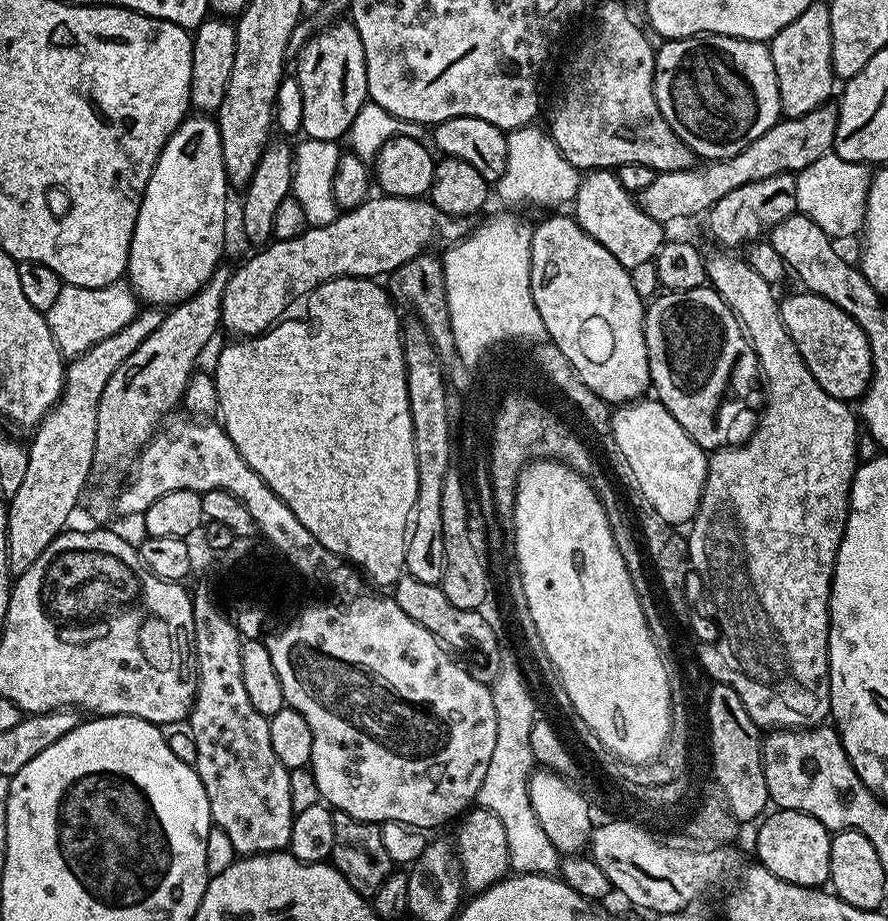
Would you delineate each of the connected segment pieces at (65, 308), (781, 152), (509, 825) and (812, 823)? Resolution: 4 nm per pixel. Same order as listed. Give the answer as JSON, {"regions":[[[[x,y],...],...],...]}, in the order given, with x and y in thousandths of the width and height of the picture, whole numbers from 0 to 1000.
{"regions":[[[[132,306],[114,313],[93,313],[82,308],[72,308],[62,326],[61,332],[52,341],[54,353],[61,363],[61,371],[68,377],[73,388],[91,387],[101,376],[133,363],[137,354],[145,352],[155,342],[154,322],[143,307]]],[[[929,111],[899,128],[880,129],[870,139],[863,141],[858,150],[849,150],[840,163],[816,174],[789,177],[773,185],[741,187],[736,198],[718,210],[721,226],[741,242],[752,245],[756,239],[770,239],[774,235],[796,231],[809,215],[818,215],[822,206],[840,202],[840,198],[854,198],[858,193],[875,191],[882,187],[900,189],[912,176],[934,168],[941,154],[944,117],[940,112]]],[[[569,716],[557,726],[559,735],[552,738],[556,758],[556,780],[561,784],[561,801],[556,801],[556,819],[536,869],[539,876],[550,877],[565,893],[570,900],[572,915],[572,937],[582,948],[625,948],[633,933],[632,926],[615,910],[615,901],[606,894],[606,884],[597,875],[595,845],[601,834],[597,814],[598,790],[605,784],[604,760],[579,718]]],[[[874,879],[861,885],[855,891],[851,903],[850,933],[859,938],[876,953],[885,958],[902,960],[909,964],[928,962],[934,959],[935,919],[937,908],[916,886],[909,886],[894,879]]]]}

